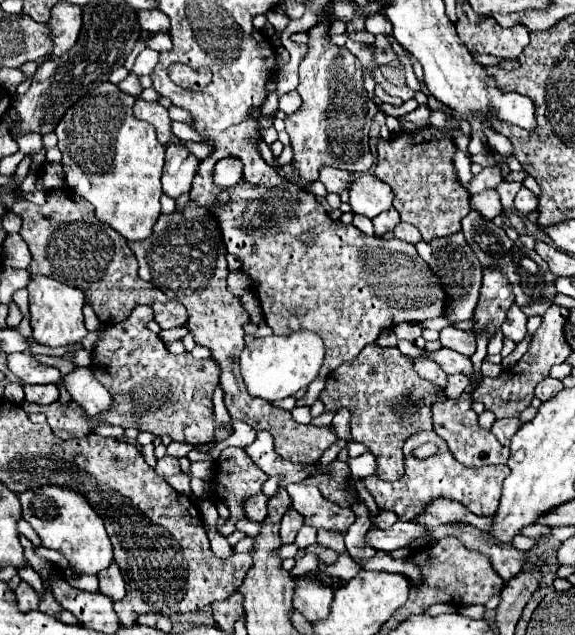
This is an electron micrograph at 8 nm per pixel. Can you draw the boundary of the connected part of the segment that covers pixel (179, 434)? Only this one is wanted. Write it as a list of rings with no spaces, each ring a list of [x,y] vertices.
[[[137,306],[125,322],[105,328],[105,332],[101,334],[101,340],[97,342],[97,346],[91,352],[93,376],[97,376],[97,380],[113,396],[113,408],[109,408],[109,412],[105,412],[101,416],[85,416],[85,412],[81,412],[81,408],[77,408],[77,404],[73,404],[73,400],[67,404],[53,402],[47,406],[23,400],[21,408],[25,408],[25,412],[43,412],[47,416],[47,424],[51,426],[53,434],[59,436],[61,440],[89,436],[93,432],[93,426],[103,422],[109,426],[135,428],[139,432],[147,430],[147,432],[153,432],[155,436],[169,434],[175,442],[187,442],[193,446],[213,442],[217,422],[213,416],[213,400],[211,398],[213,398],[213,388],[219,384],[219,366],[215,360],[195,360],[189,352],[183,352],[179,356],[171,354],[165,348],[163,340],[147,328],[147,322],[151,318],[153,318],[153,310],[149,306]]]

